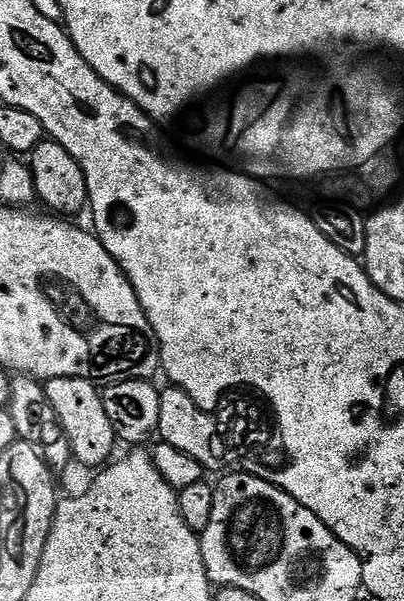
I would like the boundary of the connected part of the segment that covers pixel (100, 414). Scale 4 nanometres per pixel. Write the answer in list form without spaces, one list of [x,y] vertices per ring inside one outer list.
[[[60,377],[54,381],[44,382],[44,386],[47,399],[51,407],[55,407],[55,415],[59,415],[59,423],[71,443],[74,462],[78,466],[104,466],[114,456],[113,445],[116,446],[118,440],[111,427],[111,419],[107,419],[107,411],[103,411],[101,389],[94,382],[84,381],[78,377]]]

